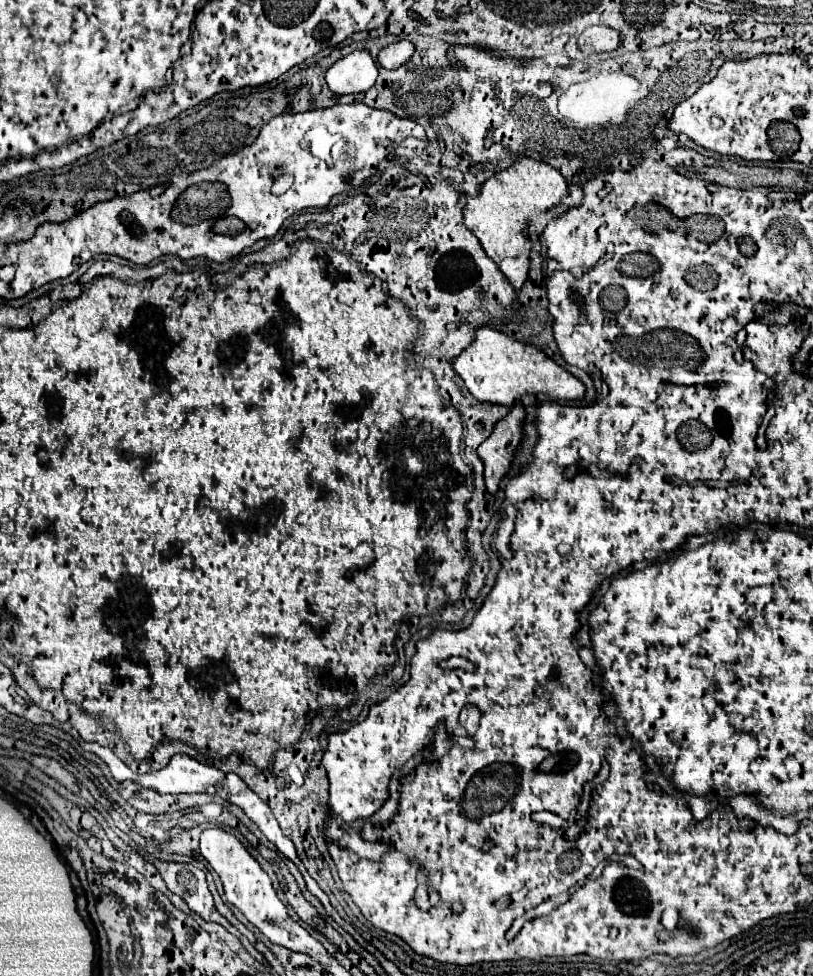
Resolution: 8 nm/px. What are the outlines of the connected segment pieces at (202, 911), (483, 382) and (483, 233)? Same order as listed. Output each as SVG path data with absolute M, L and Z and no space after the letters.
M156 859L154 865L160 871L166 887L182 897L194 913L198 913L204 921L224 923L224 917L214 907L212 893L206 885L206 875L202 869L194 867L192 863L166 863L160 859Z
M482 327L476 331L476 339L468 349L464 349L454 361L454 371L464 379L468 391L486 403L498 403L512 407L524 395L546 395L564 401L584 399L586 387L580 379L564 371L550 357L546 357L536 347L520 343L496 329Z
M522 157L516 165L506 171L492 175L480 193L478 199L468 197L464 207L466 227L480 239L486 255L498 265L504 277L510 281L514 291L522 289L530 269L530 221L536 213L546 213L554 205L562 203L568 197L566 179L548 163Z

